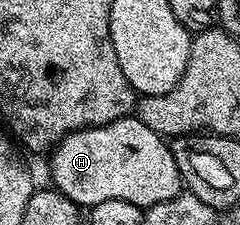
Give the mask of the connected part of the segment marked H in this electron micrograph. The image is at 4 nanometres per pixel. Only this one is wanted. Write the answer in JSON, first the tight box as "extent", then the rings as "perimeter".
{"extent":[49,117,184,209],"perimeter":[[[137,117],[63,136],[50,157],[49,182],[82,209],[100,205],[100,201],[132,201],[145,209],[176,197],[184,187],[169,142]]]}

